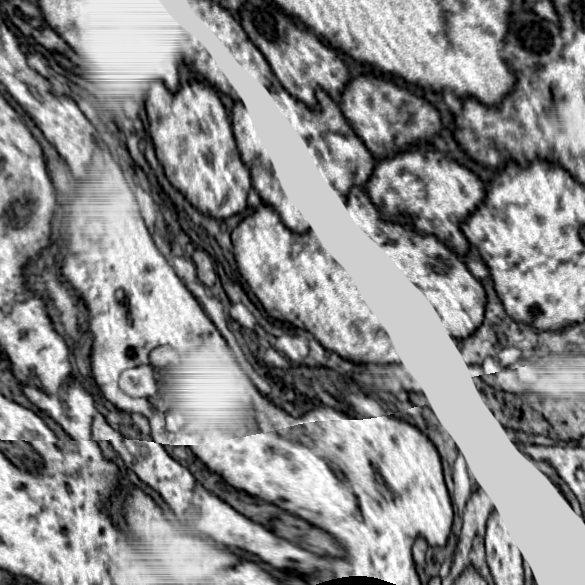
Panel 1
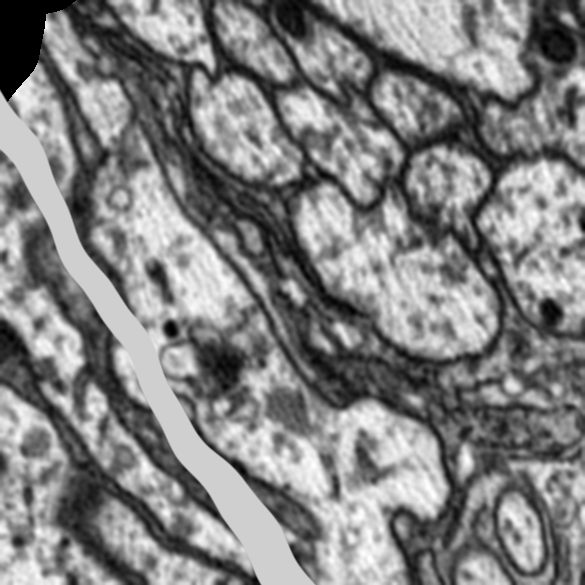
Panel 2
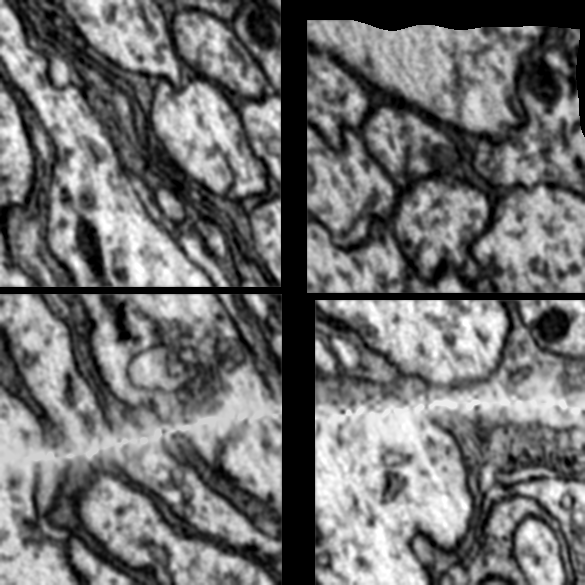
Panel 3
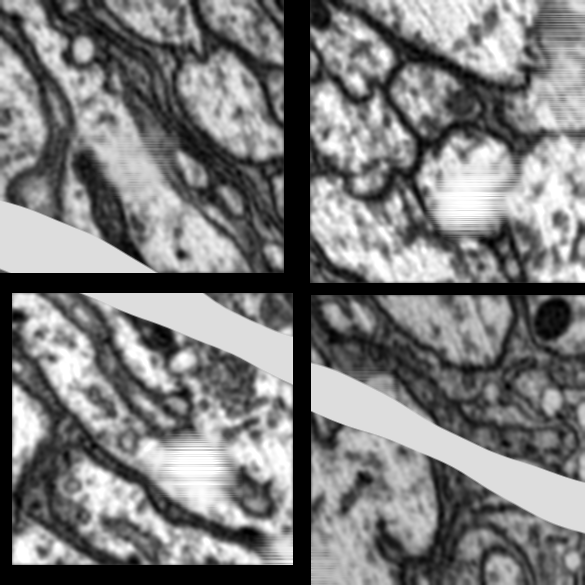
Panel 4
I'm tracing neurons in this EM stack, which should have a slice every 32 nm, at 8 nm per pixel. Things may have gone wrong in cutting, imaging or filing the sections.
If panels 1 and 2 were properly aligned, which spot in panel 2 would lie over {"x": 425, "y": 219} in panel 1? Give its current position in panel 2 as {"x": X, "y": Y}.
{"x": 447, "y": 211}

